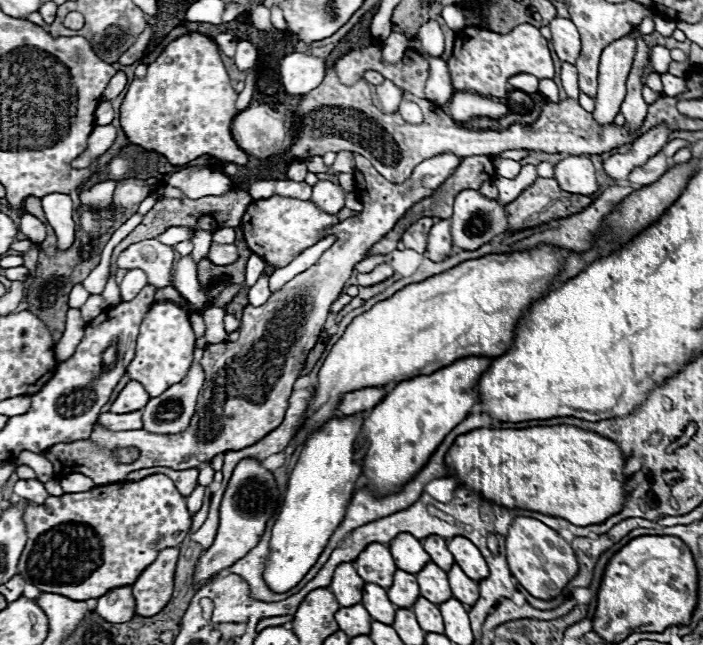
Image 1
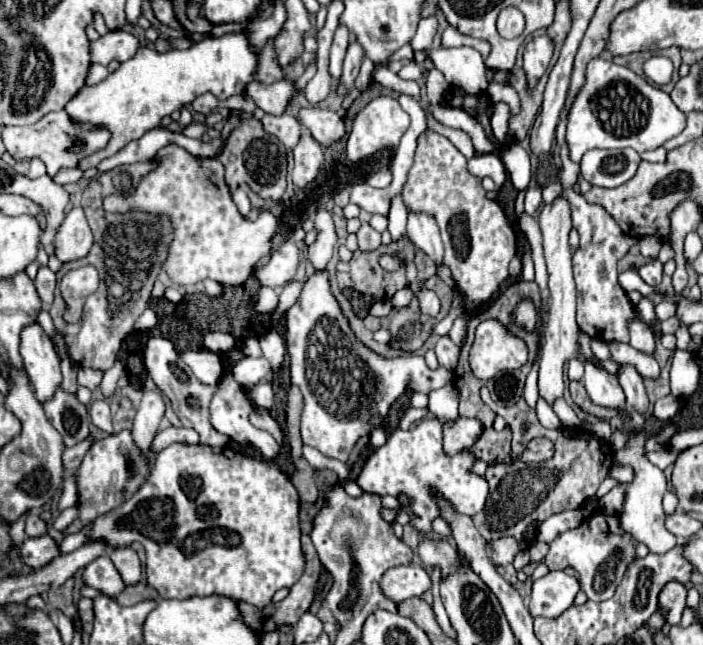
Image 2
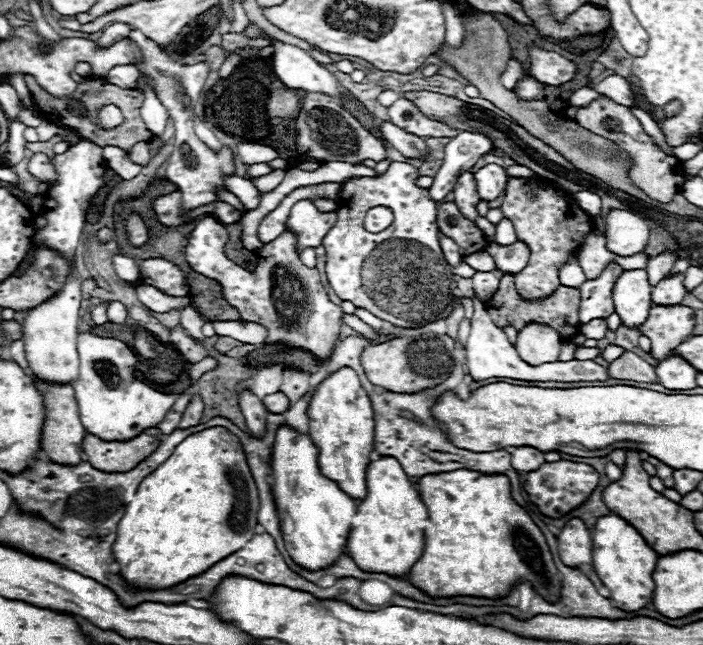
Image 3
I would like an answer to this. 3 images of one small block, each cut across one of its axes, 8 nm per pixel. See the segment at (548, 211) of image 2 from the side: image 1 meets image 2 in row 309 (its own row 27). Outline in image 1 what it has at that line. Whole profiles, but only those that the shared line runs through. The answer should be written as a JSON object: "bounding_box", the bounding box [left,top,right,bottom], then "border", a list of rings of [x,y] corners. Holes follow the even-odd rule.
{"bounding_box":[548,16,580,64],"border":[[[556,16],[548,26],[552,30],[552,46],[558,58],[562,62],[576,64],[576,58],[580,56],[580,36],[572,20]]]}

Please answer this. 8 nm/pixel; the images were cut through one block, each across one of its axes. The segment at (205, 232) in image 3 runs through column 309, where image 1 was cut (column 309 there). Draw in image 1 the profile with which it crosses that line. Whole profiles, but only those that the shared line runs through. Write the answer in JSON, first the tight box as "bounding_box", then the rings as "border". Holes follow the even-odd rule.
{"bounding_box":[46,152,460,486],"border":[[[444,152],[432,156],[430,160],[422,160],[406,182],[394,184],[382,178],[364,156],[356,154],[356,170],[360,174],[360,200],[364,204],[362,212],[354,218],[326,228],[326,236],[336,236],[336,242],[320,256],[316,264],[288,280],[278,292],[272,292],[266,304],[248,304],[244,308],[238,342],[226,342],[216,352],[210,346],[206,348],[204,358],[200,360],[200,366],[204,370],[204,386],[200,390],[196,414],[192,416],[190,426],[174,436],[146,434],[144,430],[108,432],[98,426],[92,430],[92,436],[88,440],[54,444],[46,452],[46,458],[54,464],[54,474],[62,478],[70,472],[82,472],[90,476],[96,486],[104,486],[124,482],[130,472],[140,468],[196,468],[202,462],[210,462],[220,452],[246,448],[254,444],[254,440],[262,440],[266,432],[278,428],[288,408],[292,386],[306,362],[308,352],[318,342],[318,336],[330,312],[330,304],[340,296],[346,280],[354,270],[354,264],[362,260],[366,252],[382,236],[386,236],[386,232],[390,232],[390,228],[394,228],[394,224],[418,200],[430,196],[430,192],[434,192],[446,180],[446,176],[450,176],[450,172],[458,168],[460,162],[460,156]],[[128,446],[138,450],[138,460],[122,464],[118,462],[116,454],[120,448]]]}

